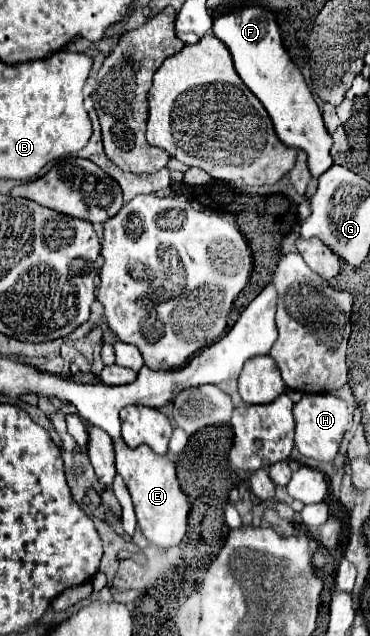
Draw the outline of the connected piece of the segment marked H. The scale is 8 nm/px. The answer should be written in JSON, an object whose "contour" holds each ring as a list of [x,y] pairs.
{"contour":[[[306,393],[302,399],[294,405],[294,421],[296,421],[296,449],[312,459],[318,461],[332,461],[338,455],[340,443],[344,439],[344,433],[350,423],[350,409],[348,405],[330,393]]]}

